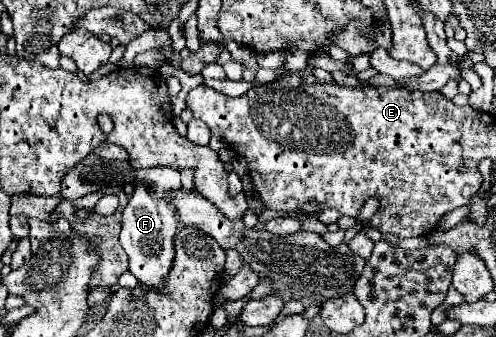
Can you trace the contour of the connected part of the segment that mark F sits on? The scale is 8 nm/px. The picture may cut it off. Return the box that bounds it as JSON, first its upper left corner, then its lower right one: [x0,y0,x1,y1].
[120,167,180,291]

